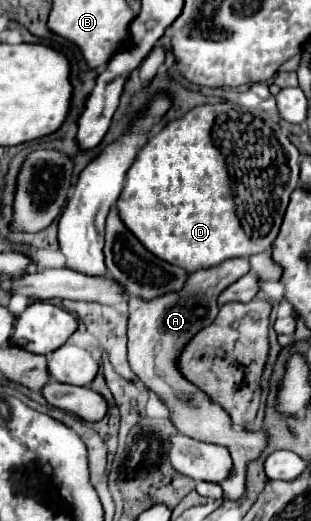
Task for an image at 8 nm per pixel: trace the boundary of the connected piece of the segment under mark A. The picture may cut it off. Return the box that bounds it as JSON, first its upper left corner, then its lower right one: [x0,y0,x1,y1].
[128,259,266,501]

